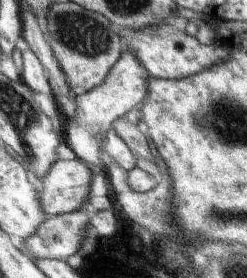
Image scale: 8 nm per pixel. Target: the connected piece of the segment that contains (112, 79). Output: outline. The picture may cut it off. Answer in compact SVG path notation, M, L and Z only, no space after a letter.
M126 49L109 70L103 83L83 95L75 96L74 115L71 118L64 119L62 126L65 140L63 148L67 155L78 159L89 168L92 180L96 170L105 172L99 156L107 130L112 126L113 121L122 118L123 114L126 114L130 108L134 108L134 106L143 102L147 93L147 79L149 76L149 72L138 60L138 57L130 49Z

